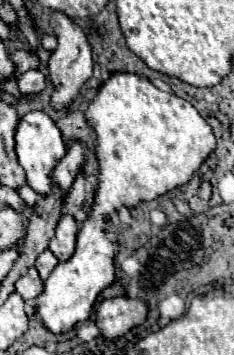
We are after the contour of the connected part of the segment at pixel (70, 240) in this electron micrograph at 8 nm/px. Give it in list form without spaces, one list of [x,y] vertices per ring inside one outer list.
[[[62,215],[56,235],[50,241],[50,251],[58,257],[58,261],[68,261],[76,249],[76,235],[78,235],[78,225],[72,215]]]

